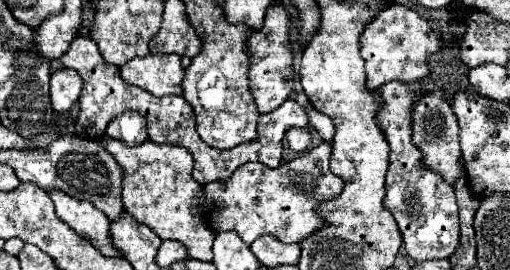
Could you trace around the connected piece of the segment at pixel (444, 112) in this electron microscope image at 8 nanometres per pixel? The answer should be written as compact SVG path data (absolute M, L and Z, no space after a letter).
M426 93L418 99L414 107L414 143L418 149L422 149L424 163L428 169L440 173L444 181L454 183L462 175L462 165L460 165L460 143L458 143L458 121L452 113L450 103L444 99L442 93Z

